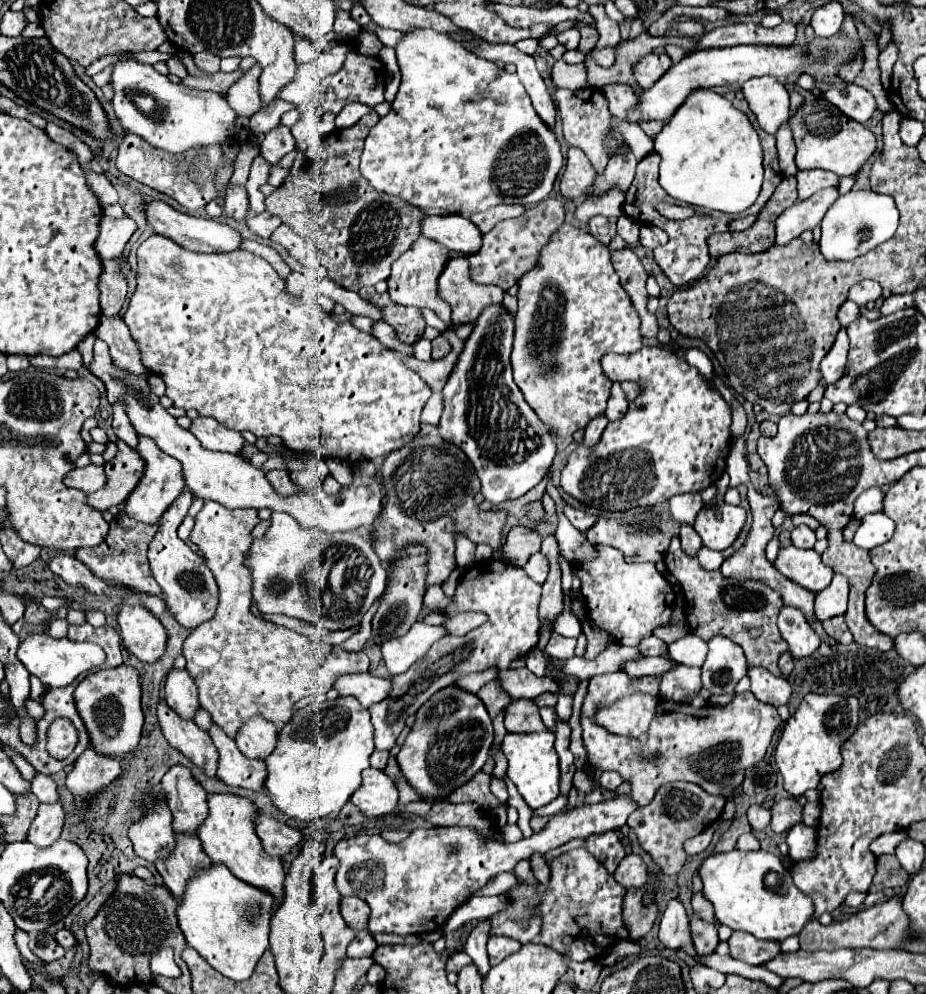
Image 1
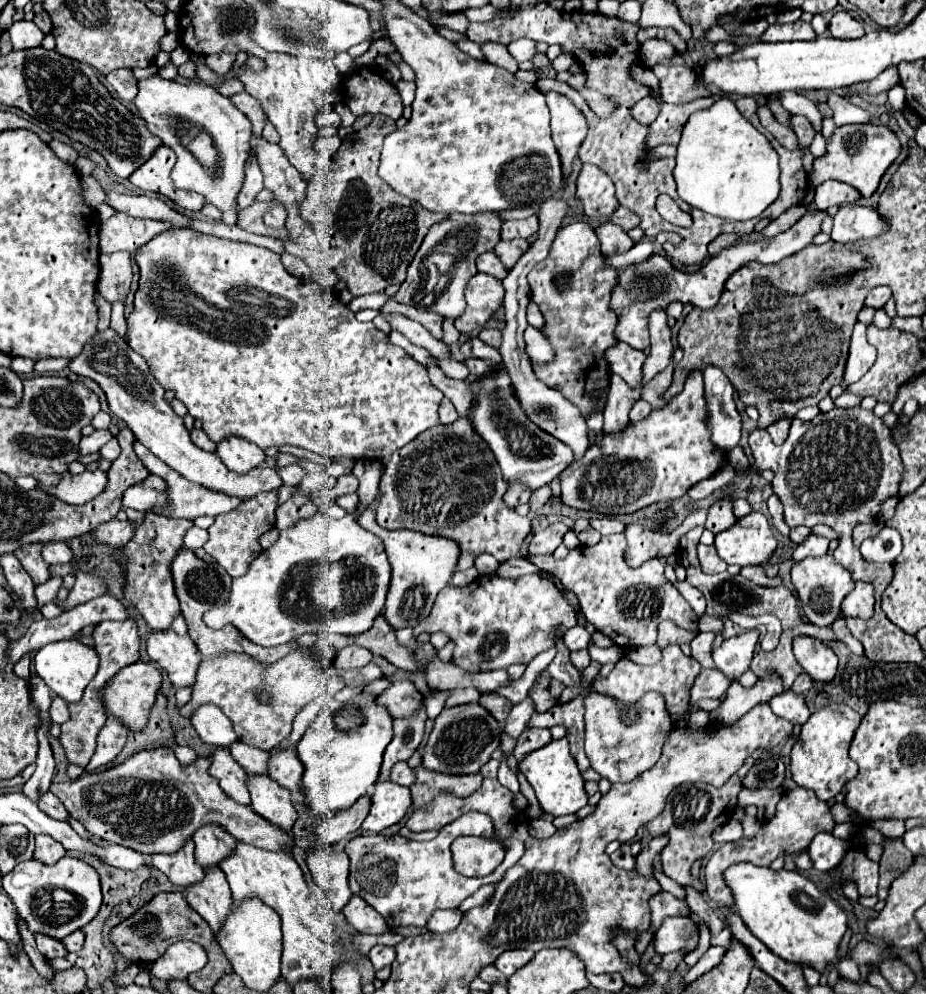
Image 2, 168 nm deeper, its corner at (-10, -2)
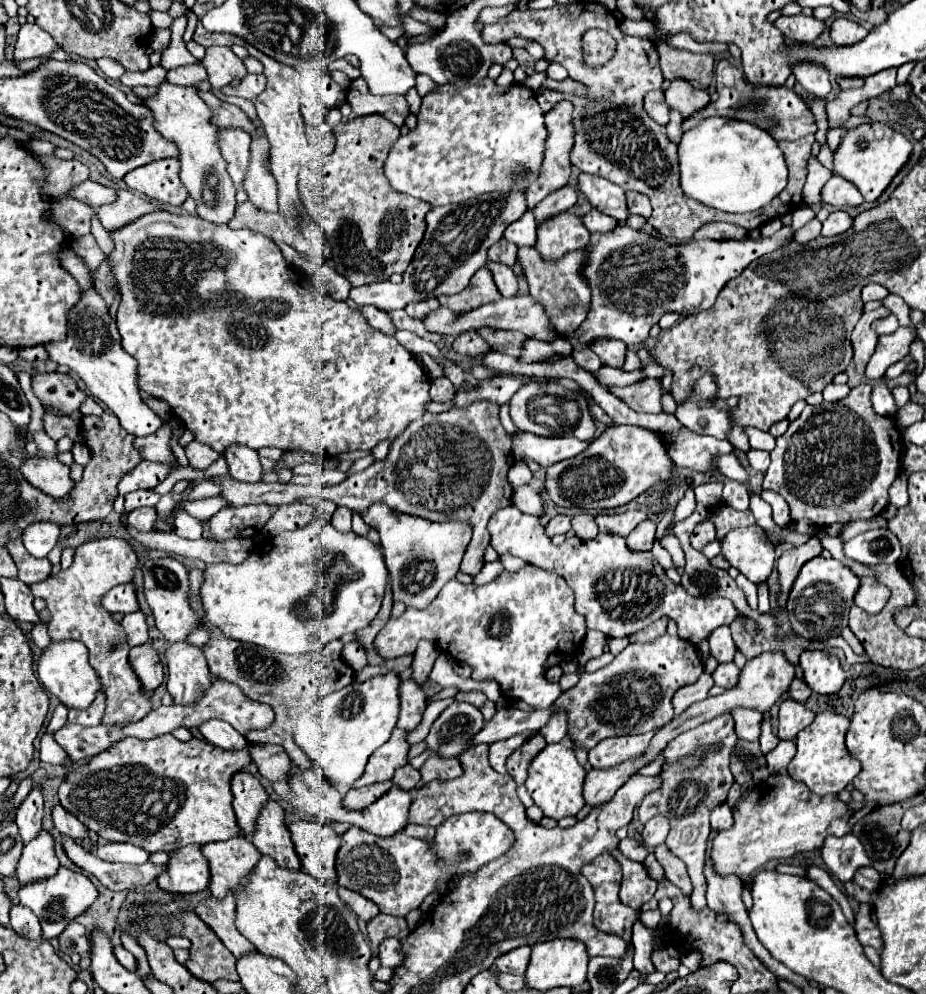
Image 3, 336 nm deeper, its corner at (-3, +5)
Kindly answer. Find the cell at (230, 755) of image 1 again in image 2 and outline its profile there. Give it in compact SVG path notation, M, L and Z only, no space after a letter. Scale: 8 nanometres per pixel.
M247 773L247 789L251 795L251 807L259 815L269 819L271 823L277 823L281 829L291 831L297 813L291 805L289 789L281 787L269 775L259 775L259 773Z

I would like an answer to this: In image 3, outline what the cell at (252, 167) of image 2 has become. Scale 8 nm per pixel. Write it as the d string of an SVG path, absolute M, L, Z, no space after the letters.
M218 128L218 146L228 164L228 174L242 186L250 158L250 136L242 128Z

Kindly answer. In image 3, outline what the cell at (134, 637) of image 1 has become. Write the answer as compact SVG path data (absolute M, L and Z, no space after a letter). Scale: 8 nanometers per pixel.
M170 644L168 660L168 692L176 704L196 704L212 686L212 674L200 648L192 644Z

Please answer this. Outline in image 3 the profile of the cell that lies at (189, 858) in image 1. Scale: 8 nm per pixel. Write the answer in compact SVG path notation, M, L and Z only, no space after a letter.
M210 896L196 906L196 914L200 916L200 920L204 920L216 932L216 936L228 946L228 950L236 958L242 958L248 952L256 952L256 946L252 942L248 942L236 930L236 924L234 924L236 900L234 900L234 896L226 896L224 900L216 900Z

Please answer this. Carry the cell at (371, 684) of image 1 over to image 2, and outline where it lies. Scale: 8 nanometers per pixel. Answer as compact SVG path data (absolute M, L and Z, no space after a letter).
M393 679L391 685L377 695L377 703L393 717L411 717L419 709L421 699L423 695L409 679Z

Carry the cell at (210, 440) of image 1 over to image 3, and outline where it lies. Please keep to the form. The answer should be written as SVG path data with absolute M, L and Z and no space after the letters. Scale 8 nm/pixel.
M236 446L236 448L228 448L224 456L228 460L230 476L234 480L238 482L260 482L262 480L262 464L260 464L256 450Z

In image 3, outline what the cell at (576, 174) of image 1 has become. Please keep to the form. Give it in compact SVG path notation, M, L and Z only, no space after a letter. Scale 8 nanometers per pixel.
M580 174L578 188L586 194L590 204L602 214L608 214L618 222L626 222L626 218L630 216L624 190L620 190L616 184L612 186L610 180L604 180L596 174Z

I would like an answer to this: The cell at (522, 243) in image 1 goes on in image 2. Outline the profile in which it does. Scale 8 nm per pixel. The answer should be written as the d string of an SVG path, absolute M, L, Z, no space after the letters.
M511 239L511 241L499 241L495 245L495 255L499 257L499 261L505 265L505 269L511 269L513 263L517 263L519 255L523 255L523 251L527 251L529 241L527 239Z

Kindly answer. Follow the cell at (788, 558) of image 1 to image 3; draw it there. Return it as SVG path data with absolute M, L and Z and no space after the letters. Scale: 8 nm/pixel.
M816 556L808 564L804 564L804 568L800 570L800 576L796 578L796 584L788 596L788 616L790 616L794 634L802 636L804 640L826 640L832 636L840 636L842 628L848 626L848 610L854 606L854 596L856 596L858 588L860 588L860 578L846 564L842 564L834 558Z

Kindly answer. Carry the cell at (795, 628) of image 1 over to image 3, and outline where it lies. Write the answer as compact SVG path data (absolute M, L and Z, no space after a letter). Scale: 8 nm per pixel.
M806 650L800 656L800 666L804 670L804 682L822 696L840 692L846 682L846 674L838 658L826 650Z

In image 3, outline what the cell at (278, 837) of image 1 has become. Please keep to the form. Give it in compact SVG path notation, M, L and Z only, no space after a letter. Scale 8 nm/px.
M164 734L152 740L124 738L112 744L108 750L90 758L86 764L76 766L60 784L58 798L70 814L74 814L94 834L102 836L108 842L140 844L148 852L172 852L188 844L204 846L208 842L238 836L232 792L226 788L226 784L230 784L232 776L242 772L242 768L248 764L252 764L248 748L224 752L206 740L180 742L172 734Z

